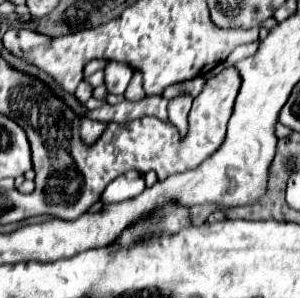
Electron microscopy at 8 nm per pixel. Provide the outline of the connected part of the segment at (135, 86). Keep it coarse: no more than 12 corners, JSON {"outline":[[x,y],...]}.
{"outline":[[134,73],[124,97],[140,101],[146,97],[142,75]]}

